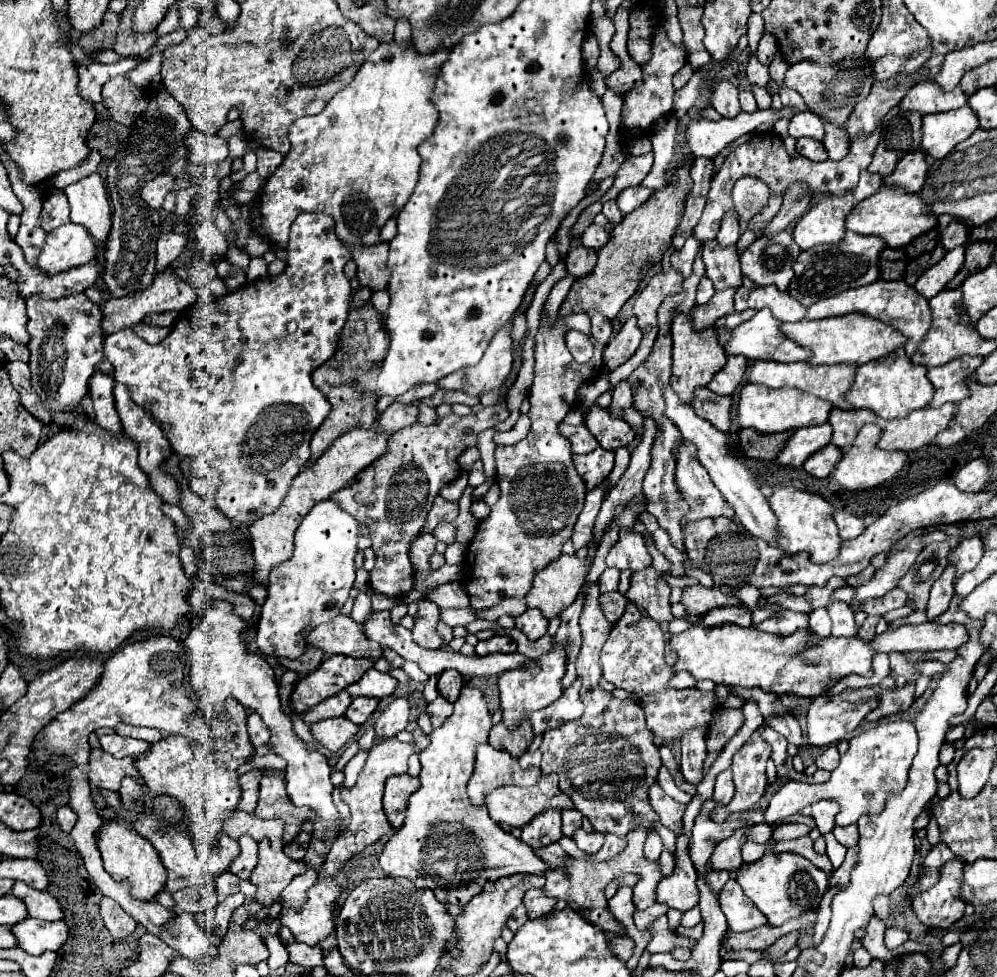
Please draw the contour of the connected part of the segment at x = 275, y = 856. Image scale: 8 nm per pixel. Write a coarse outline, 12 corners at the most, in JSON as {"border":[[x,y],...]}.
{"border":[[259,842],[259,864],[251,882],[265,908],[245,924],[265,920],[281,890],[305,870],[305,862],[273,852]]}

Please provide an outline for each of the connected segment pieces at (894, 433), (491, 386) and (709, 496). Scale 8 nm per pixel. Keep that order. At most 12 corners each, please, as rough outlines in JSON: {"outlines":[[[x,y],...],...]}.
{"outlines":[[[957,406],[925,408],[883,426],[883,450],[919,450],[955,418]],[[511,322],[475,368],[457,370],[437,388],[481,396],[511,372]],[[681,440],[673,450],[677,490],[689,504],[681,520],[733,518],[735,510]]]}

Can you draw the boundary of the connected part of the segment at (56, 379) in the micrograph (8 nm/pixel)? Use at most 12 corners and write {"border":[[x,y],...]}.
{"border":[[85,294],[27,300],[31,386],[77,412],[103,358]]}

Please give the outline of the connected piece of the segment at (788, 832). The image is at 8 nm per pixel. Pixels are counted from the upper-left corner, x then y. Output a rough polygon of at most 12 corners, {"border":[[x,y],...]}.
{"border":[[781,824],[773,840],[793,840],[809,834],[807,824]]}

